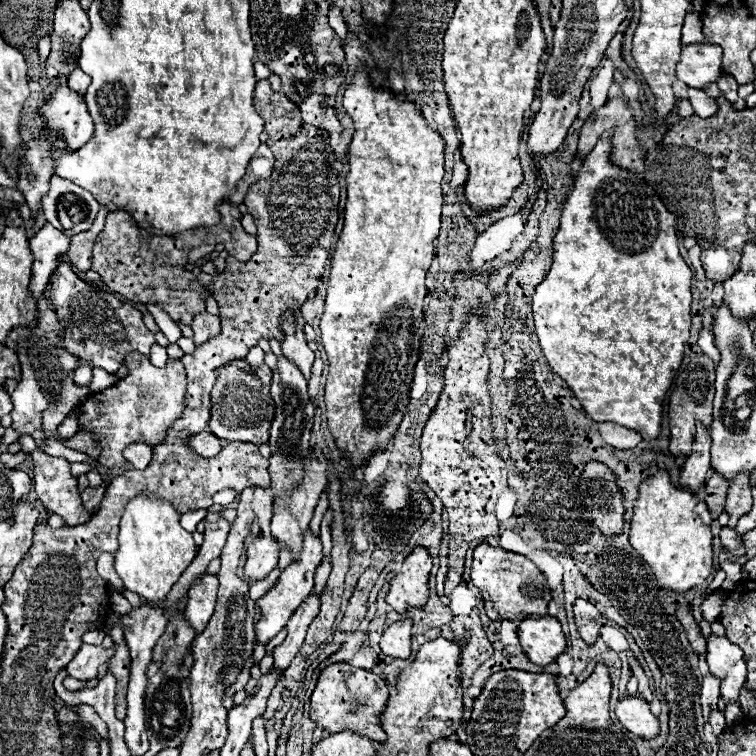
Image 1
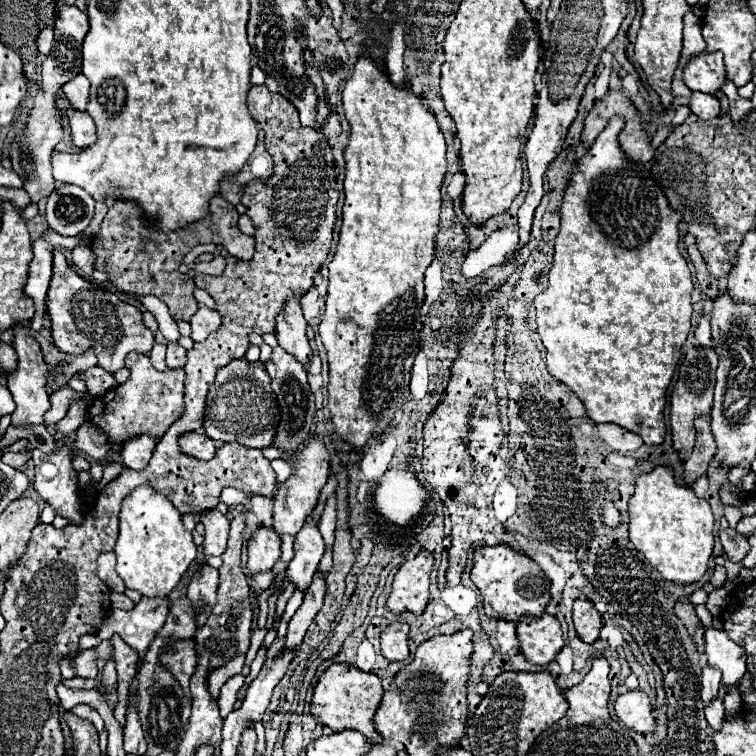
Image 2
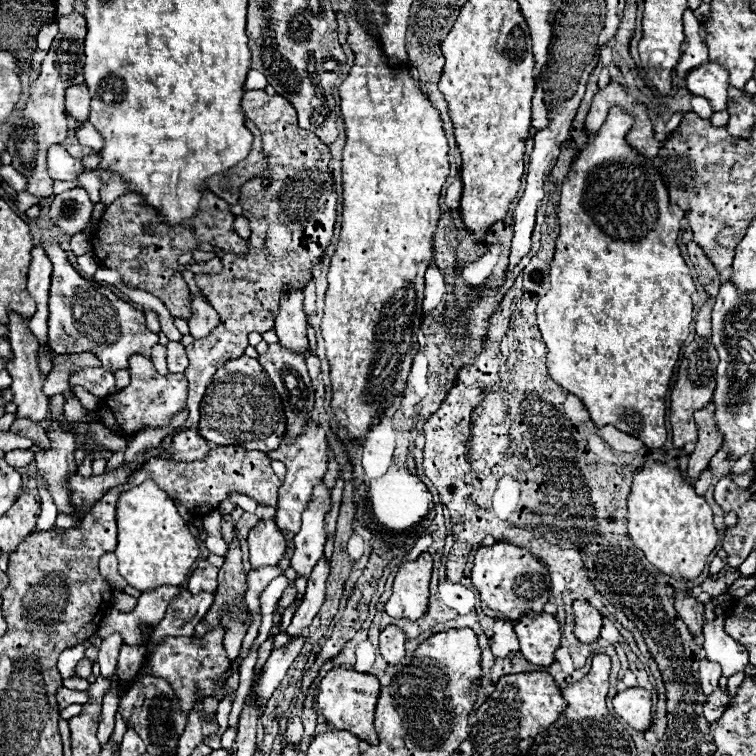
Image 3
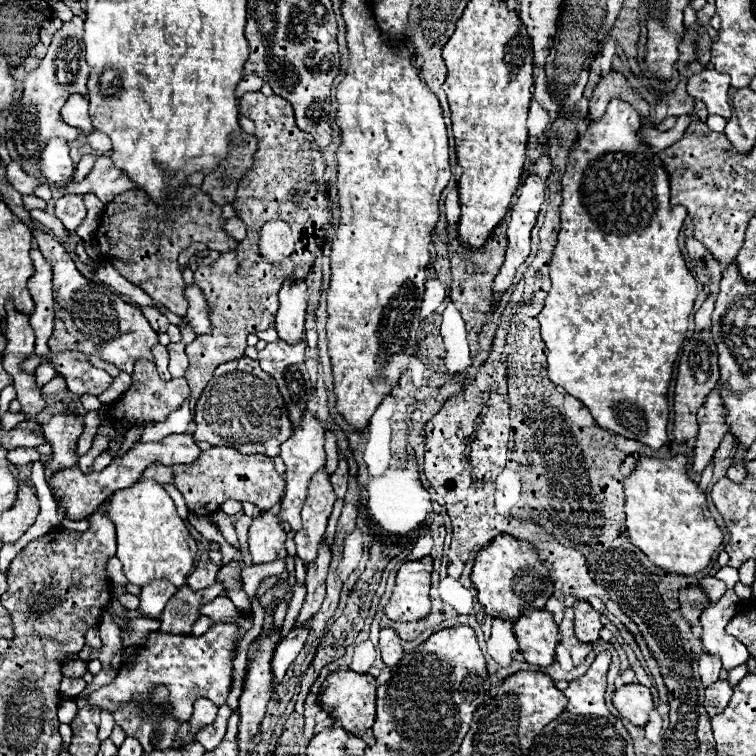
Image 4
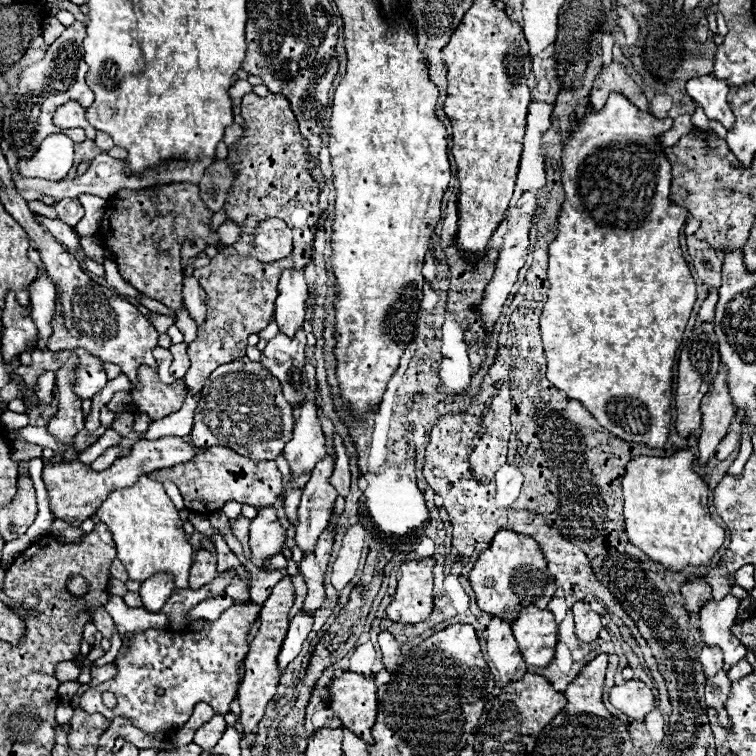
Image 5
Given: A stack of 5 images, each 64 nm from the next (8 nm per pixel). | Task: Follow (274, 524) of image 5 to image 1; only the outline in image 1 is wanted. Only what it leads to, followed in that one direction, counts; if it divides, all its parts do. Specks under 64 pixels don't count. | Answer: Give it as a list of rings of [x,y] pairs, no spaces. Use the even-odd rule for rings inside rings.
[[[260,534],[252,544],[248,544],[248,560],[244,566],[244,576],[250,582],[266,578],[278,566],[278,544],[274,536]]]

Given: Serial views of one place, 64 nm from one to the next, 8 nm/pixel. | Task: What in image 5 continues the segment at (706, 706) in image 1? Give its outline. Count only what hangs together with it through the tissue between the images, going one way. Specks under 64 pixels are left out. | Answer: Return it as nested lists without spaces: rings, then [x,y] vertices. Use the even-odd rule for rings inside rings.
[[[704,646],[700,652],[700,662],[704,666],[706,678],[712,678],[724,666],[724,656],[718,646]]]

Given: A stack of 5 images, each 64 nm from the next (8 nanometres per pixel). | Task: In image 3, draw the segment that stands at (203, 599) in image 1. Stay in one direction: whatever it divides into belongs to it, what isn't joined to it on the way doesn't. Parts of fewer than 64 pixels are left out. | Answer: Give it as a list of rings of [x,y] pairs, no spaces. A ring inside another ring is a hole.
[[[206,558],[198,562],[196,570],[192,572],[190,580],[188,580],[188,590],[192,594],[200,594],[200,592],[214,592],[218,582],[216,582],[216,574],[218,574],[218,568],[212,566]]]

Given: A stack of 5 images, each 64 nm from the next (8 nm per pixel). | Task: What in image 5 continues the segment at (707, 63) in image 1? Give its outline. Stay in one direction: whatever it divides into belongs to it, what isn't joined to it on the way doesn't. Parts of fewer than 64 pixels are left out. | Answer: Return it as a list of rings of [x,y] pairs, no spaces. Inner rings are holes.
[[[712,74],[692,78],[686,84],[686,92],[688,96],[692,96],[694,102],[698,102],[698,106],[704,110],[708,120],[720,122],[726,130],[734,126],[736,118],[726,102],[728,84],[724,80],[716,80]]]

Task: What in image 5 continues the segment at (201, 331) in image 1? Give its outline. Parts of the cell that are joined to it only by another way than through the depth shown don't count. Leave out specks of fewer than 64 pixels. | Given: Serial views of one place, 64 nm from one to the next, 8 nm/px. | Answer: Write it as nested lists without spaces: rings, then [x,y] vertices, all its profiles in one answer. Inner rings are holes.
[[[184,276],[184,304],[190,312],[190,316],[200,326],[206,318],[206,304],[204,304],[204,290],[200,282],[194,276]]]

